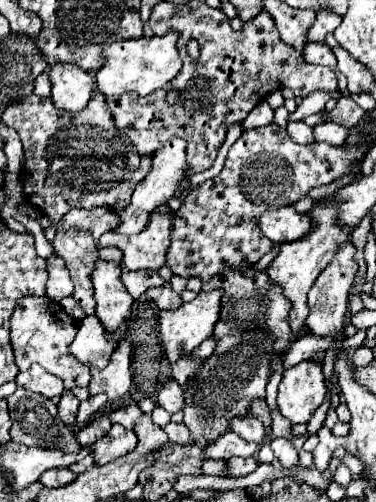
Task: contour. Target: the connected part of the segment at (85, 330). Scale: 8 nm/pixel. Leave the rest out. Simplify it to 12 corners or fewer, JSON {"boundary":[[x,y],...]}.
{"boundary":[[86,316],[70,352],[92,368],[106,368],[128,328],[108,334],[98,316]]}

